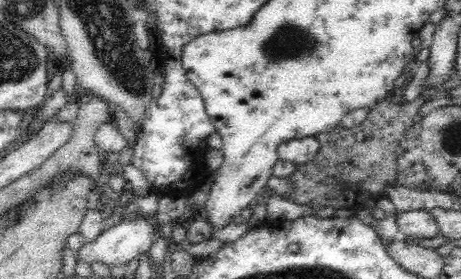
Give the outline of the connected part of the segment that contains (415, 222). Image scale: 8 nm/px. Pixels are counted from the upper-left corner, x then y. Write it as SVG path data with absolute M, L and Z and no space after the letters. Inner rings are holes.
M415 210L400 213L397 223L402 238L433 239L439 232L436 219L428 211Z

